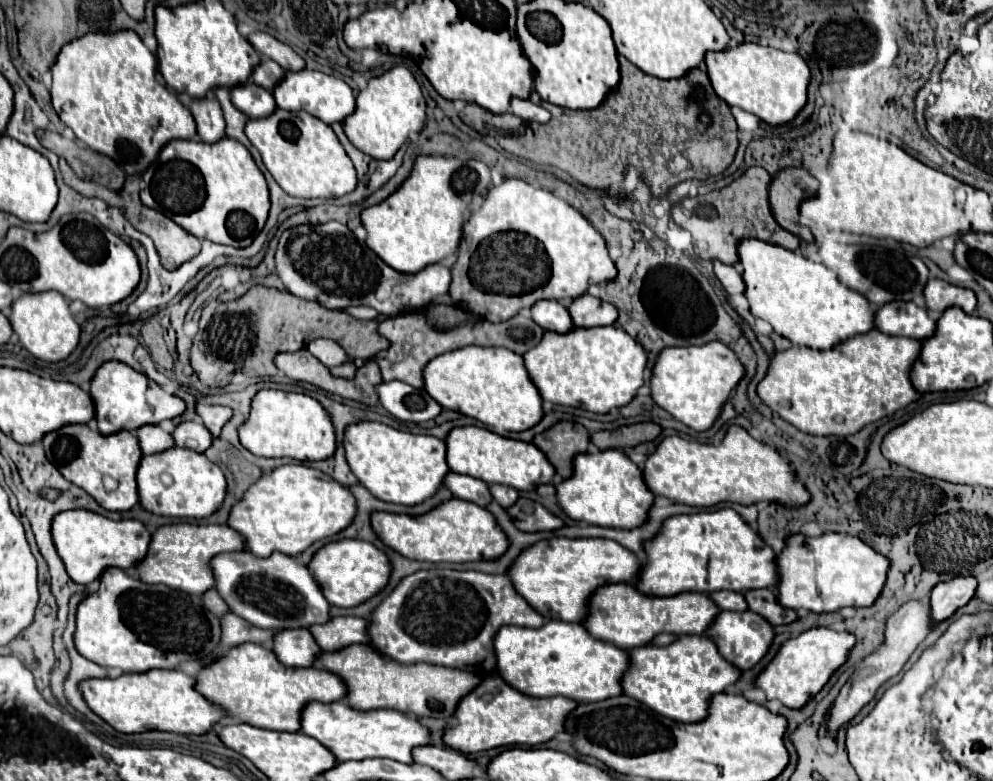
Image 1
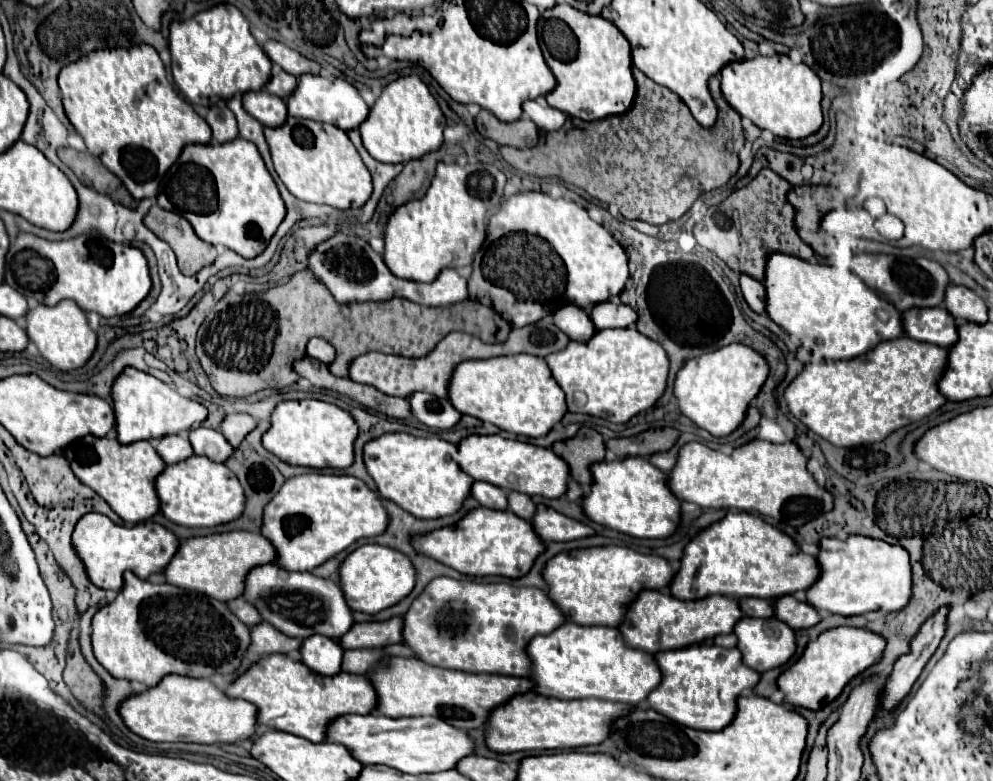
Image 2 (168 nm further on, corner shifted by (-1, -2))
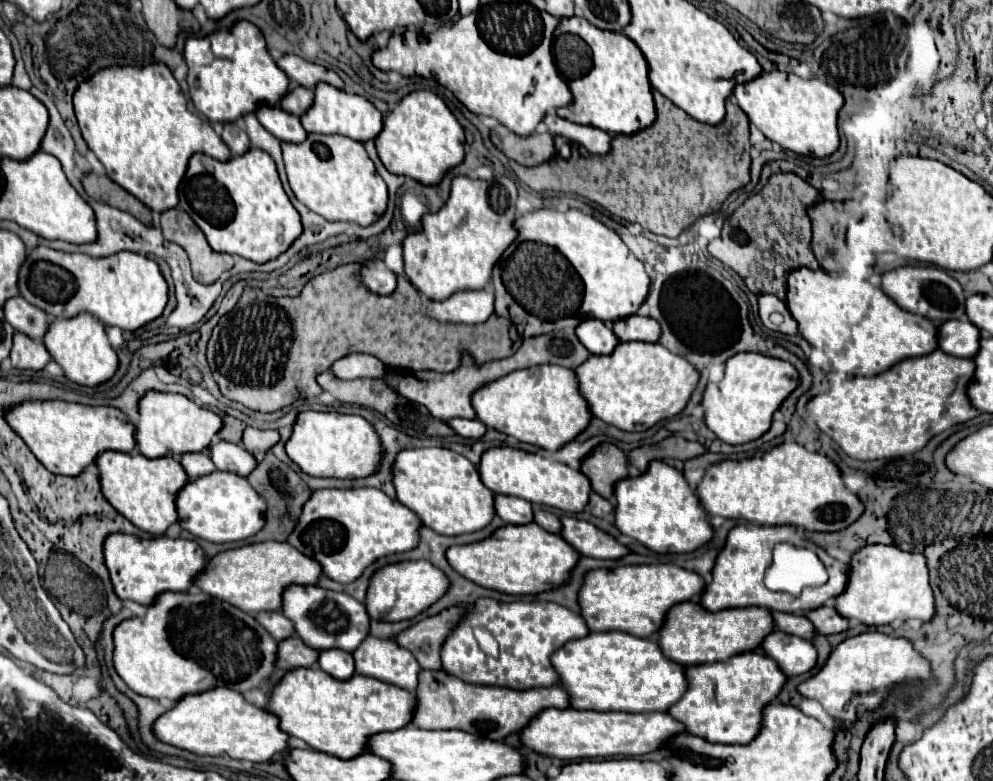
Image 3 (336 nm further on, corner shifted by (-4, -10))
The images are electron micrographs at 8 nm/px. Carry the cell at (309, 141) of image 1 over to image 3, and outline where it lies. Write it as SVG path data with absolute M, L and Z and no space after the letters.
M310 133L304 143L282 143L282 153L290 187L298 197L298 201L302 201L310 211L326 217L328 221L346 221L346 223L356 223L360 227L372 225L386 211L388 187L384 179L378 175L372 159L366 155L362 143L354 143L354 139L342 139L342 135Z

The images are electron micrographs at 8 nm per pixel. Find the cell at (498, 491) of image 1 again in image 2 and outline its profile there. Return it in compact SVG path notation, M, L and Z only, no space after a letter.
M513 491L513 493L507 495L507 501L509 501L509 511L513 511L517 517L521 517L521 519L531 519L533 517L535 503L531 501L529 495Z

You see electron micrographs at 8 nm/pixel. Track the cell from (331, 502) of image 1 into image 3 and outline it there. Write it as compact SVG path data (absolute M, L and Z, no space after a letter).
M320 489L314 491L304 505L302 517L288 543L316 559L326 577L338 583L352 583L380 557L418 547L420 527L422 521L414 511L378 489Z

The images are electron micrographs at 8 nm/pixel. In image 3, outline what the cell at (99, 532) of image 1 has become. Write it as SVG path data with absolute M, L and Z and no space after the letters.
M108 535L104 543L104 559L112 577L116 595L122 601L136 601L140 605L150 605L158 593L174 591L182 593L192 587L192 581L204 571L208 559L196 541L188 539L138 539L134 535Z

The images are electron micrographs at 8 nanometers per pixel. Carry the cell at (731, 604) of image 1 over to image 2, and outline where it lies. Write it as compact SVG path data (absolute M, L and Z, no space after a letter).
M745 597L745 599L739 599L739 607L741 607L743 615L747 615L747 617L773 617L771 599Z

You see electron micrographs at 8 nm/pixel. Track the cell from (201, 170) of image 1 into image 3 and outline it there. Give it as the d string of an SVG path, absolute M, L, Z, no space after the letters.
M250 149L226 163L194 155L180 183L180 207L204 231L214 251L240 255L254 263L276 259L302 233L300 215L282 187L276 163L262 149Z

